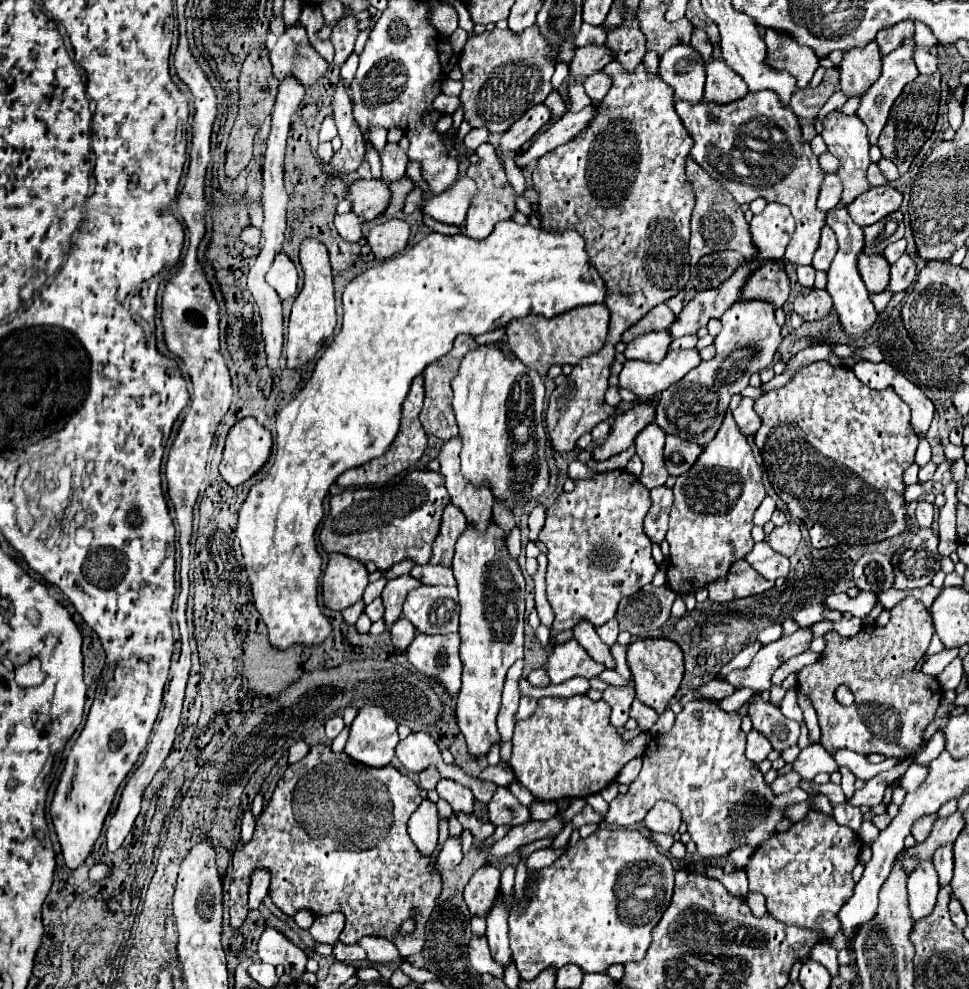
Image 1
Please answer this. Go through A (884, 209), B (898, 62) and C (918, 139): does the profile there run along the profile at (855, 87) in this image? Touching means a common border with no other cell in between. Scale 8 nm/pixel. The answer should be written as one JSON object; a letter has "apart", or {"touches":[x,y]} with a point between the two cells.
{"A":"apart","B":{"touches":[877,79]},"C":"apart"}

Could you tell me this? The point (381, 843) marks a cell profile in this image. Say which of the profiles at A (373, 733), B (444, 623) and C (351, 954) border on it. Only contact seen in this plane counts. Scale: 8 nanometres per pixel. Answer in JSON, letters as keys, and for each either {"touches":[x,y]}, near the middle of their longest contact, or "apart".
{"A":{"touches":[364,764]},"B":"apart","C":{"touches":[347,944]}}

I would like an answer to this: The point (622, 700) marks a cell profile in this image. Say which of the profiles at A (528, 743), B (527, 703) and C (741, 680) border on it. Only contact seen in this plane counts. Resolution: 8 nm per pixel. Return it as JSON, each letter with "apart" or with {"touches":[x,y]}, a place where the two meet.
{"A":{"touches":[608,714]},"B":"apart","C":"apart"}

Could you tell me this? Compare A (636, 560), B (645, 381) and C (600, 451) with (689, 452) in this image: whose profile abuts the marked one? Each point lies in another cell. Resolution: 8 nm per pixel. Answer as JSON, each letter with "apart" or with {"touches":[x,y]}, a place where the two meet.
{"A":"apart","B":"apart","C":"apart"}

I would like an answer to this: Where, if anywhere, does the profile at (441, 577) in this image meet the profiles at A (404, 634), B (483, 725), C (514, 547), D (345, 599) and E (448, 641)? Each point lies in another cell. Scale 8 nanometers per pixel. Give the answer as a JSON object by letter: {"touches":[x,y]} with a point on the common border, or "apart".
{"A":"apart","B":{"touches":[453,575]},"C":"apart","D":"apart","E":"apart"}

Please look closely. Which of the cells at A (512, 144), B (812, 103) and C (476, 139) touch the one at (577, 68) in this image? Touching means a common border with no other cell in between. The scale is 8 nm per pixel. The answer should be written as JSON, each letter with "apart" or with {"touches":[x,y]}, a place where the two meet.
{"A":"apart","B":"apart","C":"apart"}

